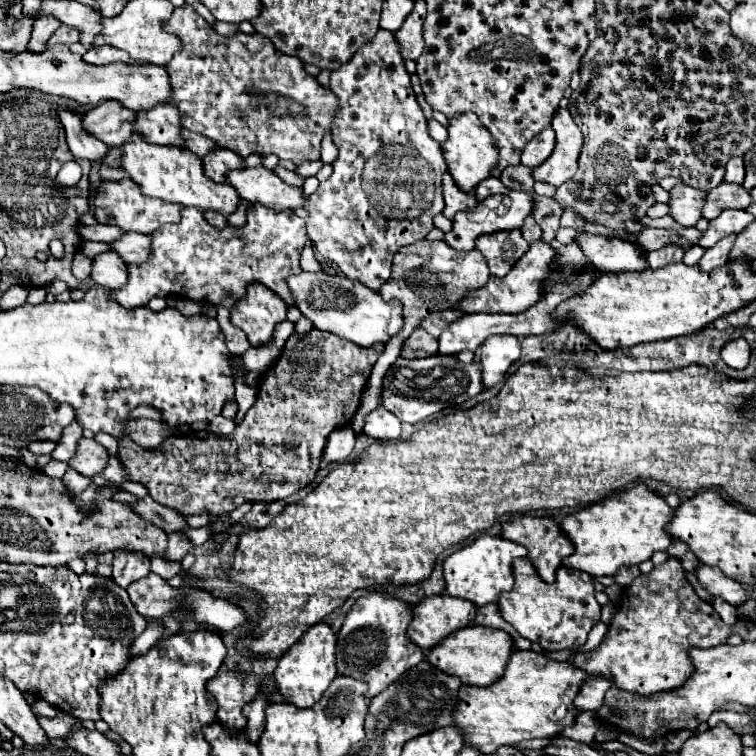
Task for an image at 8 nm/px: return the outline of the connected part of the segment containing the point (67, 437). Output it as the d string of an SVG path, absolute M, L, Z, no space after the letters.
M76 421L70 423L64 429L62 439L58 441L56 449L52 451L52 457L58 459L58 461L70 461L70 457L74 457L74 451L76 451L76 445L78 445L80 437L82 437L82 427Z

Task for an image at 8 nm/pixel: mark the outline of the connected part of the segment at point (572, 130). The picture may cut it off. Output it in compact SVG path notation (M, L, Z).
M568 109L556 111L552 119L552 129L556 131L554 153L540 167L534 169L534 179L558 187L576 173L578 157L582 151L582 131L578 129L578 125L574 125Z

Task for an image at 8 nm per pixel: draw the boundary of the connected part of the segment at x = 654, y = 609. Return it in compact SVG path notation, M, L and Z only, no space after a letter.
M670 557L666 563L656 565L648 575L638 575L626 589L622 597L620 611L612 617L608 625L608 633L602 645L594 651L580 651L572 657L572 663L586 673L606 675L614 679L614 685L632 693L652 695L660 691L678 689L686 683L686 679L694 673L694 665L690 661L692 647L714 647L726 643L726 639L736 633L736 625L726 625L716 609L700 599L694 587L684 579L684 569L676 557Z

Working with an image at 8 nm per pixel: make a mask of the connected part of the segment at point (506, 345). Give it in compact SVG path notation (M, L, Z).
M490 337L486 345L480 347L480 363L482 363L482 385L490 389L498 385L508 367L520 357L520 343L516 337Z

